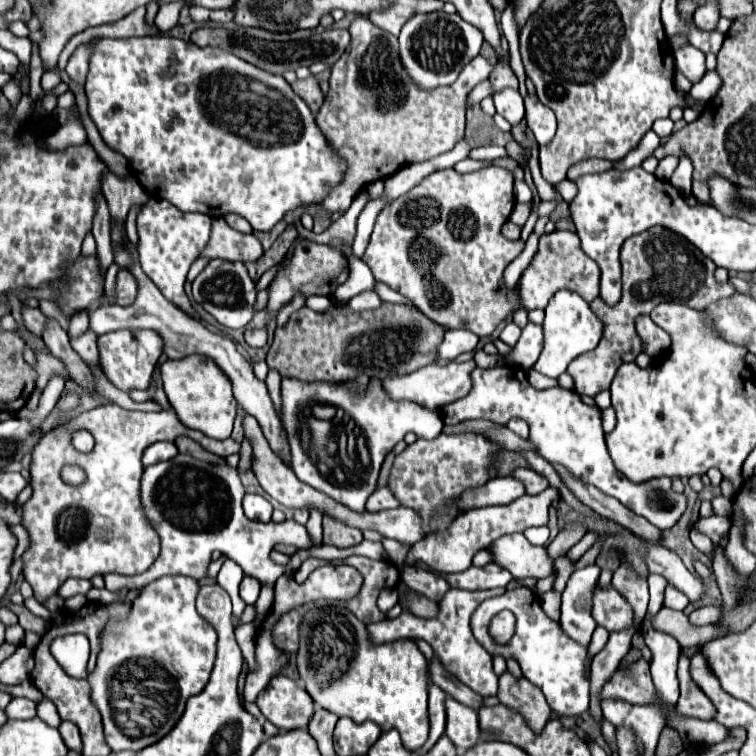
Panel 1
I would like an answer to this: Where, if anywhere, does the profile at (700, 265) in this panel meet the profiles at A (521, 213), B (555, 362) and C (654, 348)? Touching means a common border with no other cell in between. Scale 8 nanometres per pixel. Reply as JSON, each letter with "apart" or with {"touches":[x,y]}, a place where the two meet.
{"A":"apart","B":{"touches":[599,340]},"C":{"touches":[637,332]}}

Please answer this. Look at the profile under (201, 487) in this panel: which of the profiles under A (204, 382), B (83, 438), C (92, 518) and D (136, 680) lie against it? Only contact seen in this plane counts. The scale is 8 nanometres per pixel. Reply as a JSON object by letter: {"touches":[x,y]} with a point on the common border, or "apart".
{"A":"apart","B":"apart","C":{"touches":[153,527]},"D":{"touches":[171,575]}}

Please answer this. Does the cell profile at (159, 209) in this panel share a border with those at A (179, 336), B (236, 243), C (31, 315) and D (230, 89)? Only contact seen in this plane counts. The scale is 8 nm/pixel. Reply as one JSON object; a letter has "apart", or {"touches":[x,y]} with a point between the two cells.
{"A":{"touches":[160,289]},"B":{"touches":[209,238]},"C":"apart","D":{"touches":[180,209]}}

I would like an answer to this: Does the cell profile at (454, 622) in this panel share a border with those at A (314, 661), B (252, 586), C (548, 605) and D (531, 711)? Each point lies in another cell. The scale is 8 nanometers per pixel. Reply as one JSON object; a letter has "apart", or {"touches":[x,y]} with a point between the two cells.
{"A":{"touches":[386,641]},"B":"apart","C":"apart","D":{"touches":[498,686]}}

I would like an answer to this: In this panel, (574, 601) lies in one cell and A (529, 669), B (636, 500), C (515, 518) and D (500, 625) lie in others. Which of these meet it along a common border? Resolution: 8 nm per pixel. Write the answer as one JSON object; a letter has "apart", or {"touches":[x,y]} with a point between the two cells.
{"A":{"touches":[569,636]},"B":"apart","C":"apart","D":"apart"}

